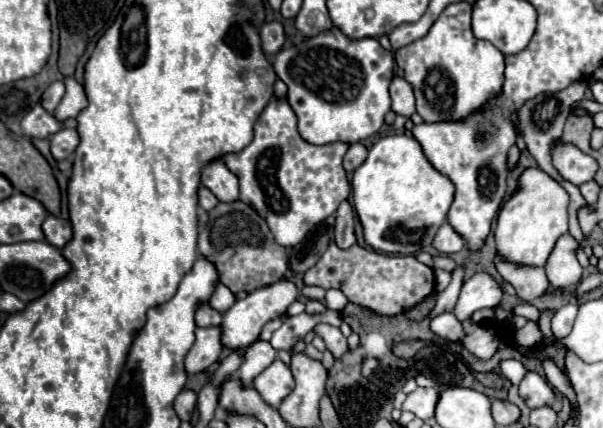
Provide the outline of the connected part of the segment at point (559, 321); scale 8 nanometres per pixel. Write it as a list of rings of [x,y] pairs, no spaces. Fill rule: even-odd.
[[[568,303],[568,305],[564,305],[562,309],[558,309],[554,313],[554,317],[552,317],[552,331],[554,331],[556,339],[564,339],[572,331],[576,313],[578,313],[578,305],[576,303]]]

